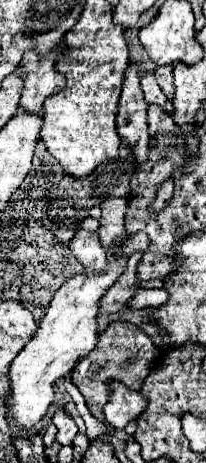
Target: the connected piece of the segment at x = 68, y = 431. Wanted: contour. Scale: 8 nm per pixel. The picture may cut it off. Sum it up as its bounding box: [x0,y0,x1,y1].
[52,410,79,446]

